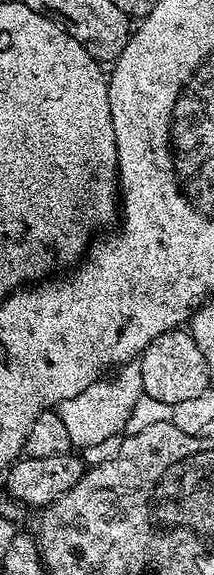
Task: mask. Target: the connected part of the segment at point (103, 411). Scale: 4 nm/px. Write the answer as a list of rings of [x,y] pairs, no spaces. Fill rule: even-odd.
[[[132,360],[89,384],[85,392],[59,403],[57,409],[65,428],[69,431],[72,447],[103,446],[110,438],[118,439],[126,431],[129,415],[141,397],[144,397],[141,368],[138,361]]]

